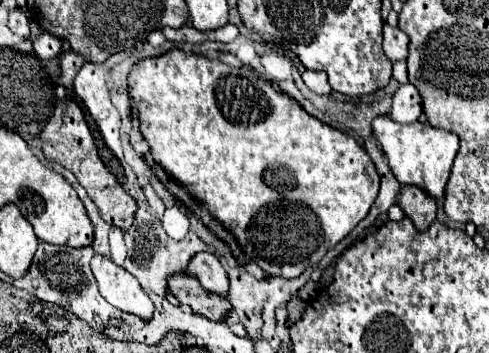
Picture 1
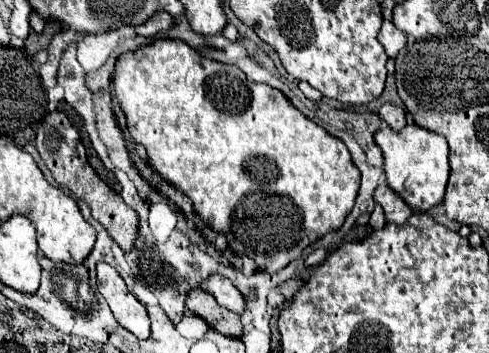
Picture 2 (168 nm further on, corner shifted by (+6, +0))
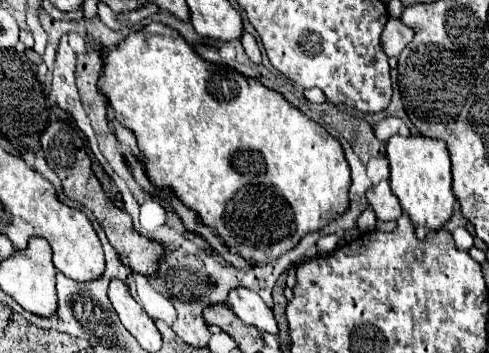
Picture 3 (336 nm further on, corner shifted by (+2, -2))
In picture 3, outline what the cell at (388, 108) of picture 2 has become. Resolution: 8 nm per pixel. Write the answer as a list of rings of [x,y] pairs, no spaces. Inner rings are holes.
[[[388,116],[388,118],[384,118],[384,120],[378,122],[378,126],[374,128],[374,134],[376,134],[376,138],[378,138],[380,142],[388,142],[388,138],[394,136],[394,134],[398,134],[398,136],[408,136],[410,130],[408,130],[408,126],[406,126],[400,118]]]

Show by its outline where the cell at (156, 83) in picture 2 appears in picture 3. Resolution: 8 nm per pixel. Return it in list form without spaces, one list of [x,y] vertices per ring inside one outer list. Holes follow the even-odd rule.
[[[150,22],[142,30],[132,32],[114,50],[108,50],[104,54],[104,64],[102,64],[102,72],[100,72],[100,80],[98,80],[98,90],[108,100],[108,106],[114,110],[116,120],[122,126],[126,126],[126,128],[130,128],[134,132],[134,136],[138,140],[138,146],[142,150],[142,156],[144,156],[144,172],[146,172],[148,180],[158,190],[170,190],[184,206],[198,212],[200,220],[206,226],[214,228],[218,232],[218,236],[224,240],[224,244],[230,250],[236,250],[246,260],[256,260],[256,262],[262,262],[262,264],[274,262],[278,256],[292,250],[300,242],[300,238],[304,234],[314,232],[314,230],[322,230],[328,222],[342,216],[346,212],[346,208],[348,208],[350,168],[346,164],[342,146],[340,146],[340,142],[336,138],[332,138],[320,124],[316,124],[306,114],[302,114],[296,106],[292,106],[282,94],[262,86],[258,80],[246,78],[246,76],[238,74],[232,68],[222,68],[218,64],[210,64],[210,62],[202,60],[184,42],[184,38],[176,30],[172,30],[172,28],[168,28],[168,26],[160,24],[160,22]]]

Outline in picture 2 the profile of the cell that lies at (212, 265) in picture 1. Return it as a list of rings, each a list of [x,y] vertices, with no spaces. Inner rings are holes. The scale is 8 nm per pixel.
[[[210,274],[208,290],[216,298],[216,302],[236,314],[244,312],[244,296],[232,286],[232,282],[220,274]]]

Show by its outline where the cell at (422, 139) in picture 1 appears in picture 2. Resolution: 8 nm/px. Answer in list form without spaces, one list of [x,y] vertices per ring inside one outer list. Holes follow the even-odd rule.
[[[408,124],[400,132],[388,130],[388,126],[384,126],[374,134],[374,140],[384,154],[384,174],[388,186],[398,196],[402,196],[408,206],[412,206],[414,210],[430,210],[444,200],[450,170],[448,142],[444,136],[420,128],[418,124]]]

